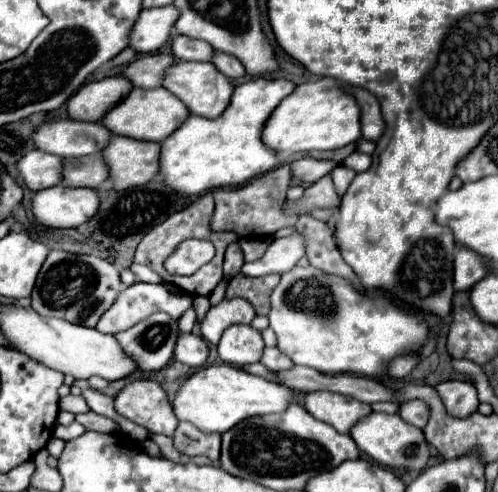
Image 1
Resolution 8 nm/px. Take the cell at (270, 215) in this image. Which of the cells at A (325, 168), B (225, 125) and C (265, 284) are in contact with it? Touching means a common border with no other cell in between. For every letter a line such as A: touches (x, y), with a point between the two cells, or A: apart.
A: touches (291, 172)
B: touches (249, 180)
C: apart

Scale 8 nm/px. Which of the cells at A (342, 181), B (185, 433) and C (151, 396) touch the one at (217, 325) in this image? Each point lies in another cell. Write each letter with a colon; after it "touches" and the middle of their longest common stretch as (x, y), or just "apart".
A: apart
B: apart
C: apart

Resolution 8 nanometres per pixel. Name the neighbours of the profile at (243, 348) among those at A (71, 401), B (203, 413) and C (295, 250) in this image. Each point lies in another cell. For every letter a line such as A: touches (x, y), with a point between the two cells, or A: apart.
A: apart
B: touches (233, 365)
C: apart

